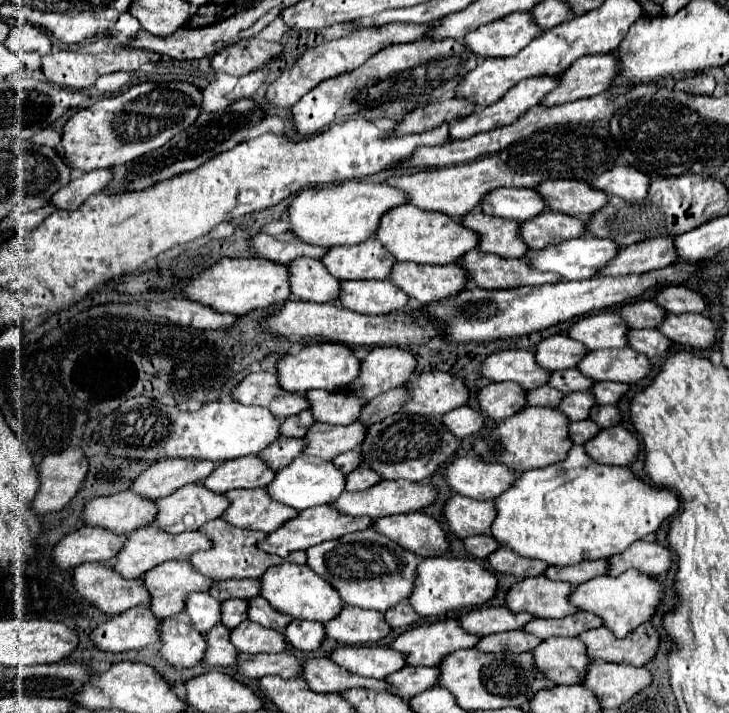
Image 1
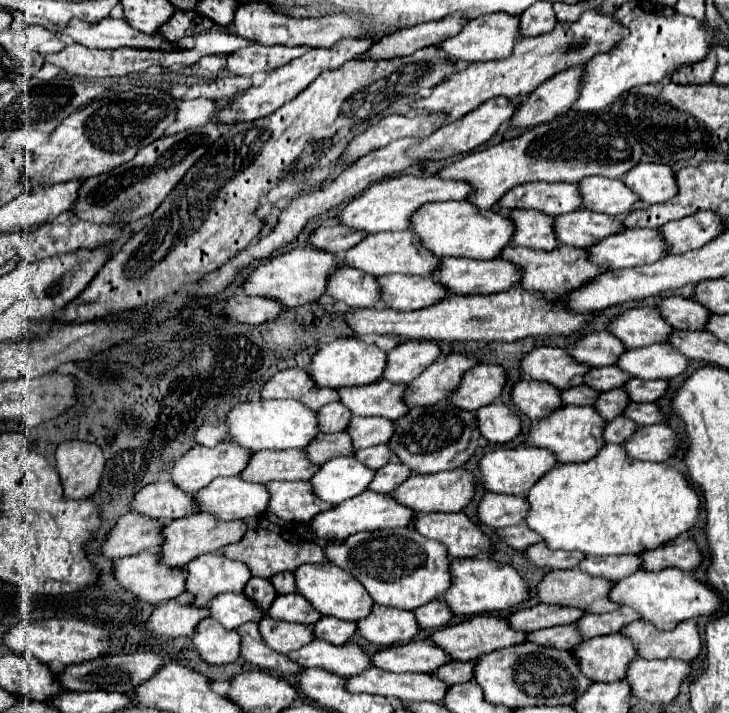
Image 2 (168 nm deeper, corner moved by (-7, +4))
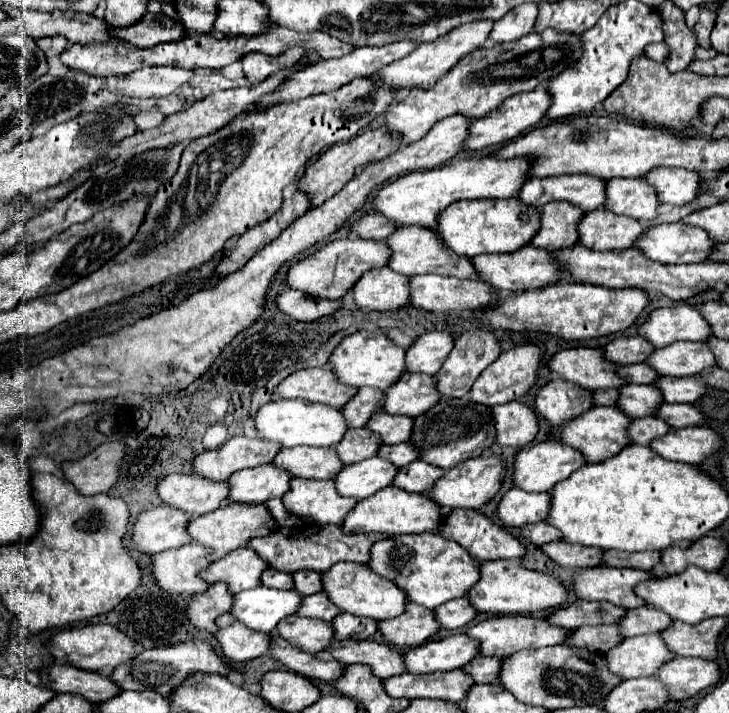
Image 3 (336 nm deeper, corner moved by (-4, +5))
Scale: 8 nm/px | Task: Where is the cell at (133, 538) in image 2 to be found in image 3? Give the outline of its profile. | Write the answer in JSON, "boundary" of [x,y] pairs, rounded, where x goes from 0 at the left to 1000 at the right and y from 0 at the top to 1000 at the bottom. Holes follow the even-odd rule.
{"boundary":[[[215,710],[191,718],[182,735],[177,766],[199,777],[215,777],[257,763],[262,760],[259,752],[254,752],[257,732],[259,727],[251,718],[243,718],[232,710]]]}

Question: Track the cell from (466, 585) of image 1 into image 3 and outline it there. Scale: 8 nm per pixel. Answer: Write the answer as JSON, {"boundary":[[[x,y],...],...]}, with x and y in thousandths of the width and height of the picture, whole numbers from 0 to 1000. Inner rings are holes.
{"boundary":[[[671,785],[657,794],[660,811],[641,830],[646,850],[665,861],[717,861],[748,853],[761,853],[778,842],[778,827],[753,805],[717,797],[712,785]]]}

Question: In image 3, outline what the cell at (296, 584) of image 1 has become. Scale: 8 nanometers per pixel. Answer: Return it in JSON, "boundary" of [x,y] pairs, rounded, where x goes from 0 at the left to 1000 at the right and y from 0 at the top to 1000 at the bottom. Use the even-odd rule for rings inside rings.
{"boundary":[[[460,791],[457,797],[440,805],[440,816],[449,839],[468,858],[479,858],[484,864],[506,864],[514,870],[528,870],[547,864],[553,858],[553,850],[558,847],[556,833],[542,819],[534,819],[534,813],[517,808],[514,802],[506,802],[501,791]]]}

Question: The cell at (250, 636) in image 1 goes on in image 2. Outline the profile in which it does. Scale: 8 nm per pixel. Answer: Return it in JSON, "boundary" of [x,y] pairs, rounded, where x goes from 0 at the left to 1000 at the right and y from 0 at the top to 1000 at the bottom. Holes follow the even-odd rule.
{"boundary":[[[362,865],[357,871],[357,888],[359,888],[359,896],[365,905],[370,905],[376,913],[390,916],[390,919],[398,913],[406,913],[433,896],[425,877],[395,874],[395,871],[370,868],[370,865]]]}

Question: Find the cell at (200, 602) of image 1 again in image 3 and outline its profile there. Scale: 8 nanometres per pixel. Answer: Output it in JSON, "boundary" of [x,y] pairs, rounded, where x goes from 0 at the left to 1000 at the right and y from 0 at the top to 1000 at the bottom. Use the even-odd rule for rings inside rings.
{"boundary":[[[364,822],[322,833],[317,861],[333,878],[353,886],[372,886],[383,870],[407,858],[413,836],[402,827],[372,827]]]}

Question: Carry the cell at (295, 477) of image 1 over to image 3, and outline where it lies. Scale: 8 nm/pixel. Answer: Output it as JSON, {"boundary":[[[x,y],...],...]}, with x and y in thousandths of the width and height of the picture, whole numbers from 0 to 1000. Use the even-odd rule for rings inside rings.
{"boundary":[[[512,640],[495,648],[471,654],[457,676],[468,696],[481,696],[495,701],[514,693],[523,684],[536,682],[536,673],[545,665],[545,659],[547,656],[534,651],[531,645]]]}

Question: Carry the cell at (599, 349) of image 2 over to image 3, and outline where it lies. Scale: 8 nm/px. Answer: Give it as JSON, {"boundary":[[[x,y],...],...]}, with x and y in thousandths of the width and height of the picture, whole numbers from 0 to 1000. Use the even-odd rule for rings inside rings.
{"boundary":[[[879,471],[844,474],[833,485],[827,485],[830,505],[835,505],[835,508],[841,508],[846,513],[882,508],[885,499],[890,499],[890,494],[896,494],[896,485]]]}

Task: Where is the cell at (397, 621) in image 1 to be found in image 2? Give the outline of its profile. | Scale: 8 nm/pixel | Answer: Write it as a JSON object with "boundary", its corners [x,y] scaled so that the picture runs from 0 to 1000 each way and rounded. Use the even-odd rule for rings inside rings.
{"boundary":[[[604,840],[573,851],[568,860],[571,860],[571,868],[573,868],[576,879],[582,879],[582,882],[612,879],[617,874],[617,868],[623,865],[623,860],[615,857],[612,843],[604,843]]]}

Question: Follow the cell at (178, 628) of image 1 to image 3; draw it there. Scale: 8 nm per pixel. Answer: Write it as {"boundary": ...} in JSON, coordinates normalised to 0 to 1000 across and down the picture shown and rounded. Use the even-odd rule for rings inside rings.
{"boundary":[[[314,861],[298,867],[298,881],[295,898],[317,928],[339,928],[369,912],[369,889],[347,886],[333,875],[325,875]]]}

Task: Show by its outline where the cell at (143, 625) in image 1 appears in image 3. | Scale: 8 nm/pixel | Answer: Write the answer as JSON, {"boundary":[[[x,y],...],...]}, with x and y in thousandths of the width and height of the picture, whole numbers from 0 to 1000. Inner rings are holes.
{"boundary":[[[289,819],[281,830],[267,833],[254,856],[257,870],[273,881],[273,884],[287,884],[292,886],[295,867],[314,858],[320,844],[320,833],[309,825],[309,819]]]}

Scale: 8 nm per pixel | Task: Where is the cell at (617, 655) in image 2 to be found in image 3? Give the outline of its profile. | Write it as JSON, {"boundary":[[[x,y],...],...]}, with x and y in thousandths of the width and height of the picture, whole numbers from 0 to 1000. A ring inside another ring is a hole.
{"boundary":[[[901,889],[855,895],[844,909],[827,917],[833,937],[849,951],[898,948],[901,937],[926,923]]]}

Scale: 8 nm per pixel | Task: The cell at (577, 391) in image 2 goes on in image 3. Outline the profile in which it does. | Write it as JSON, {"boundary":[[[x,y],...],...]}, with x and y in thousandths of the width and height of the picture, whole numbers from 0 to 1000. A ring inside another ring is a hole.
{"boundary":[[[846,544],[813,547],[813,567],[819,569],[841,569],[846,564]]]}

